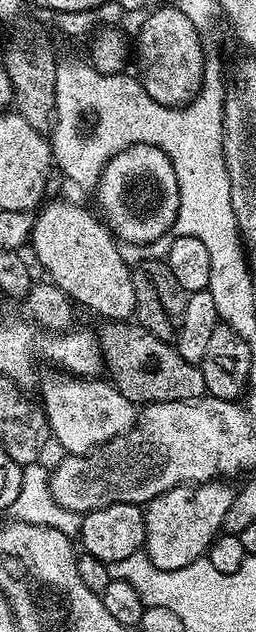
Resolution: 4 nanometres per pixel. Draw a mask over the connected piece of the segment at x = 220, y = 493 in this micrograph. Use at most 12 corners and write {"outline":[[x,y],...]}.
{"outline":[[177,485],[144,506],[156,568],[203,560],[235,486]]}

